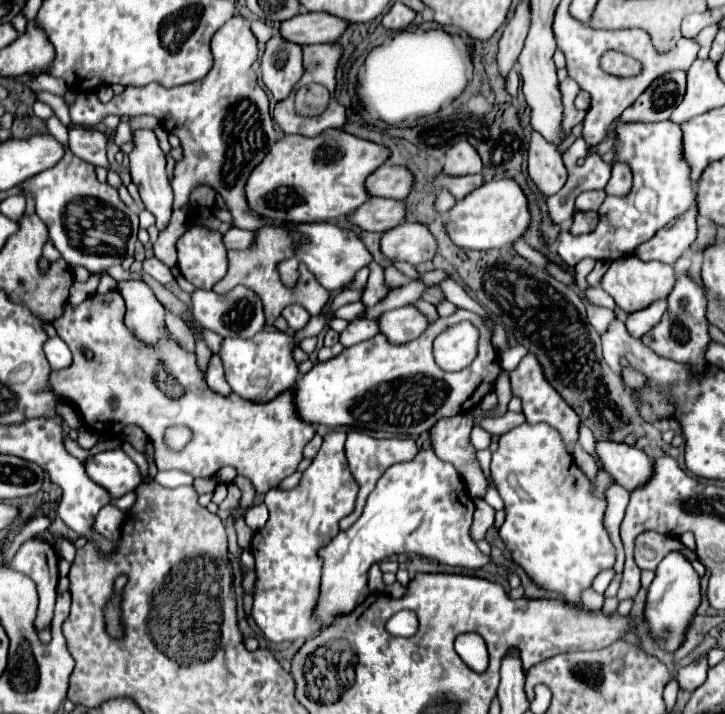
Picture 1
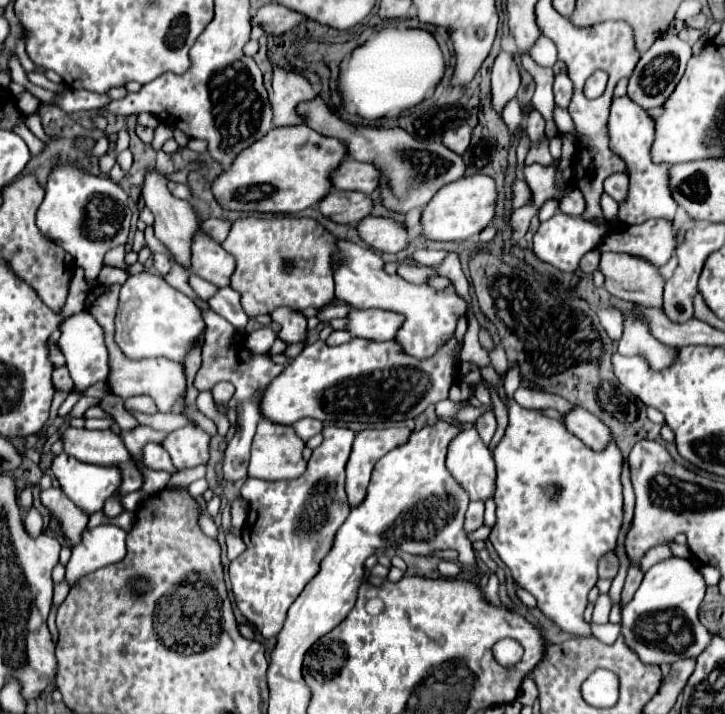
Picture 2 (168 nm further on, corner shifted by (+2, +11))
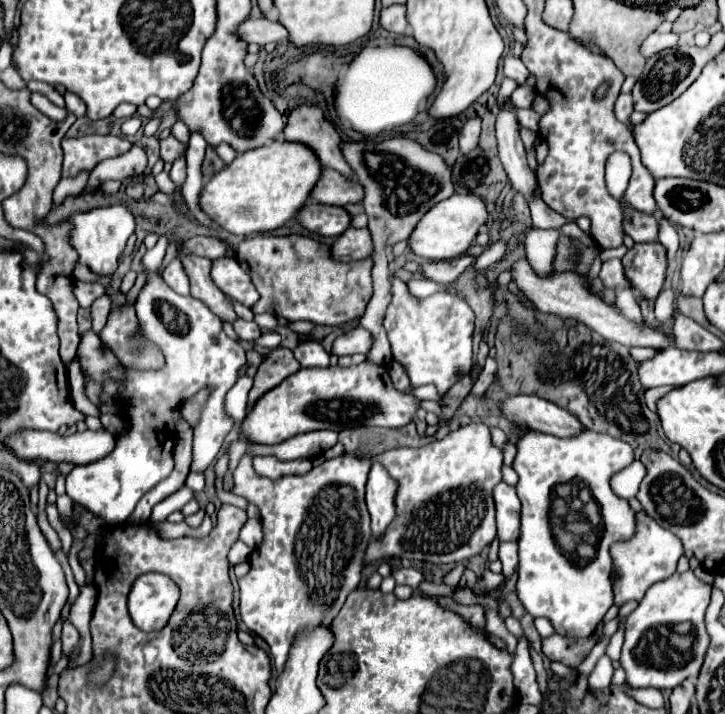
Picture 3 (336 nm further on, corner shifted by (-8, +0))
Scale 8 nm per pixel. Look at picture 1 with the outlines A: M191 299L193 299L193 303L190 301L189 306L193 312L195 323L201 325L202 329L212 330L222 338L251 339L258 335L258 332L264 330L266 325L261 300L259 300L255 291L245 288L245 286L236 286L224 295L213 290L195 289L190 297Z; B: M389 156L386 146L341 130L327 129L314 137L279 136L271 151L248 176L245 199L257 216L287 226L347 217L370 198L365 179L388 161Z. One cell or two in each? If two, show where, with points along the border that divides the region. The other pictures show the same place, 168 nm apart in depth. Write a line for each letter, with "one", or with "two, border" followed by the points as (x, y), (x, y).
A: one
B: one

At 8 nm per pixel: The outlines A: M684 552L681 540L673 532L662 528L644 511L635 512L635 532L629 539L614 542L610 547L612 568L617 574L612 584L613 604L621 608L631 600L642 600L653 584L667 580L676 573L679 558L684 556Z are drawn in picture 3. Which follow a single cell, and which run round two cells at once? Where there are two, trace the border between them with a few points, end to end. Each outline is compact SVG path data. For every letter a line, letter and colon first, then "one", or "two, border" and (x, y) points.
A: one

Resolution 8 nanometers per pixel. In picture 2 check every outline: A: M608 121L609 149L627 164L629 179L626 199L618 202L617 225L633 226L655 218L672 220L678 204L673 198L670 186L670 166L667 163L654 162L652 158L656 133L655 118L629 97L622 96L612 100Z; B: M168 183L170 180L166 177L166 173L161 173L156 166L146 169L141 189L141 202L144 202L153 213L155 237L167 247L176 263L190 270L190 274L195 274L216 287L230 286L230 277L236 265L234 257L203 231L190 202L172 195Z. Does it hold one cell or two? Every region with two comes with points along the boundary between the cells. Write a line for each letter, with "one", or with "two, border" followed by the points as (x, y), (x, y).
A: one
B: two, border (199, 225), (191, 237), (189, 268)

